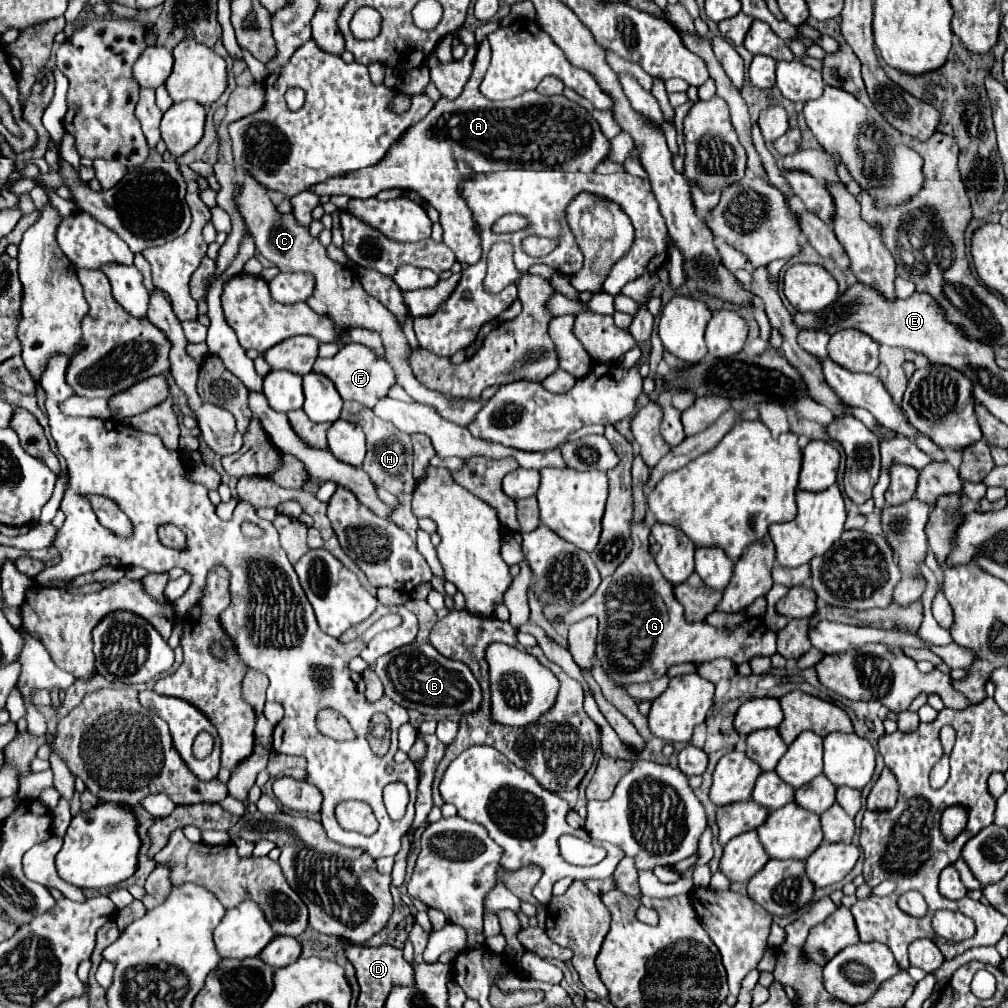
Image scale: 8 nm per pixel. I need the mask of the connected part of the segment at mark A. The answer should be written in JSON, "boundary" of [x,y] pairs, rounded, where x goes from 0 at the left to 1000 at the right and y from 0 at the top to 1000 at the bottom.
{"boundary":[[[481,38],[474,45],[468,76],[454,98],[444,100],[438,96],[427,114],[391,142],[387,154],[383,154],[379,162],[363,166],[363,170],[351,170],[351,174],[343,174],[343,178],[315,182],[315,186],[308,188],[316,195],[343,193],[349,197],[367,197],[381,188],[411,189],[437,211],[440,241],[450,249],[452,257],[464,263],[472,261],[476,257],[476,237],[470,229],[466,209],[462,209],[462,201],[454,197],[454,182],[462,178],[462,174],[500,168],[556,168],[585,172],[605,150],[605,140],[597,134],[589,116],[560,94],[542,96],[534,90],[524,90],[508,100],[482,98],[474,86],[486,60],[486,44]]]}

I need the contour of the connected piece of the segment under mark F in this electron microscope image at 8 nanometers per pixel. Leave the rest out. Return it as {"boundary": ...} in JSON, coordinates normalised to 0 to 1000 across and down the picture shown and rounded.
{"boundary":[[[345,340],[341,342],[331,354],[327,356],[313,356],[312,368],[323,372],[329,376],[329,380],[335,384],[335,390],[341,398],[355,398],[363,404],[371,404],[375,396],[381,396],[387,388],[387,384],[393,382],[393,372],[387,360],[379,354],[373,354],[365,344],[359,344],[357,340]]]}

